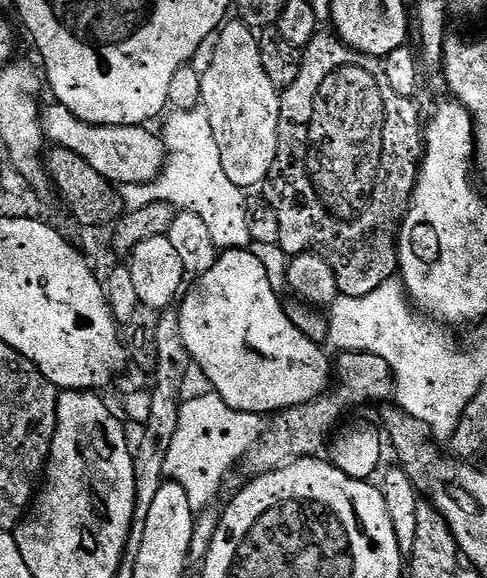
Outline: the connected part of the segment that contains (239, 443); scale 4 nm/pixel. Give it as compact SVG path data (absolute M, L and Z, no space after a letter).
M214 391L207 397L183 402L176 438L172 440L165 460L167 479L184 488L189 504L196 512L209 509L232 468L253 450L263 429L261 415L229 408Z

